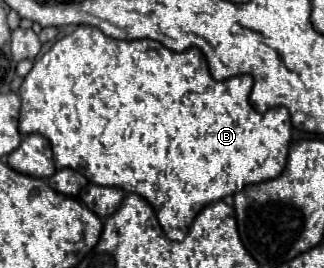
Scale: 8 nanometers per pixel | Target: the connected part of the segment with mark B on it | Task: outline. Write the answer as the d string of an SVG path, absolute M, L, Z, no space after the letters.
M79 25L71 35L59 39L43 57L39 57L35 61L33 69L29 71L29 75L23 79L23 85L19 89L19 97L21 97L19 133L23 133L23 135L39 133L39 135L47 137L51 141L53 159L55 159L55 167L57 169L63 169L63 167L79 169L79 173L83 173L95 185L111 185L111 187L123 189L125 193L141 195L155 209L157 219L159 219L165 235L171 241L183 241L183 237L189 231L195 215L205 205L215 203L215 201L219 201L219 199L223 199L227 195L233 195L233 193L241 191L247 185L275 179L283 171L283 167L285 167L289 139L291 139L291 117L289 117L289 111L285 107L279 107L279 109L269 109L267 113L257 113L251 107L251 103L249 103L251 87L253 87L253 79L249 75L233 77L233 83L229 83L229 81L215 81L209 75L207 61L205 61L203 53L197 47L191 47L191 49L185 49L185 51L177 53L177 51L165 49L159 41L149 41L149 39L117 41L117 39L111 39L111 37L103 35L97 27Z

